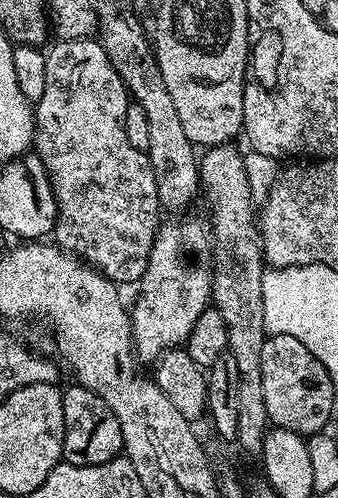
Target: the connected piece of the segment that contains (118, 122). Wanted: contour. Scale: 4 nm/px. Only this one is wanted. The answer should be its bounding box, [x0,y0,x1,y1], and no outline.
[35,38,162,285]

